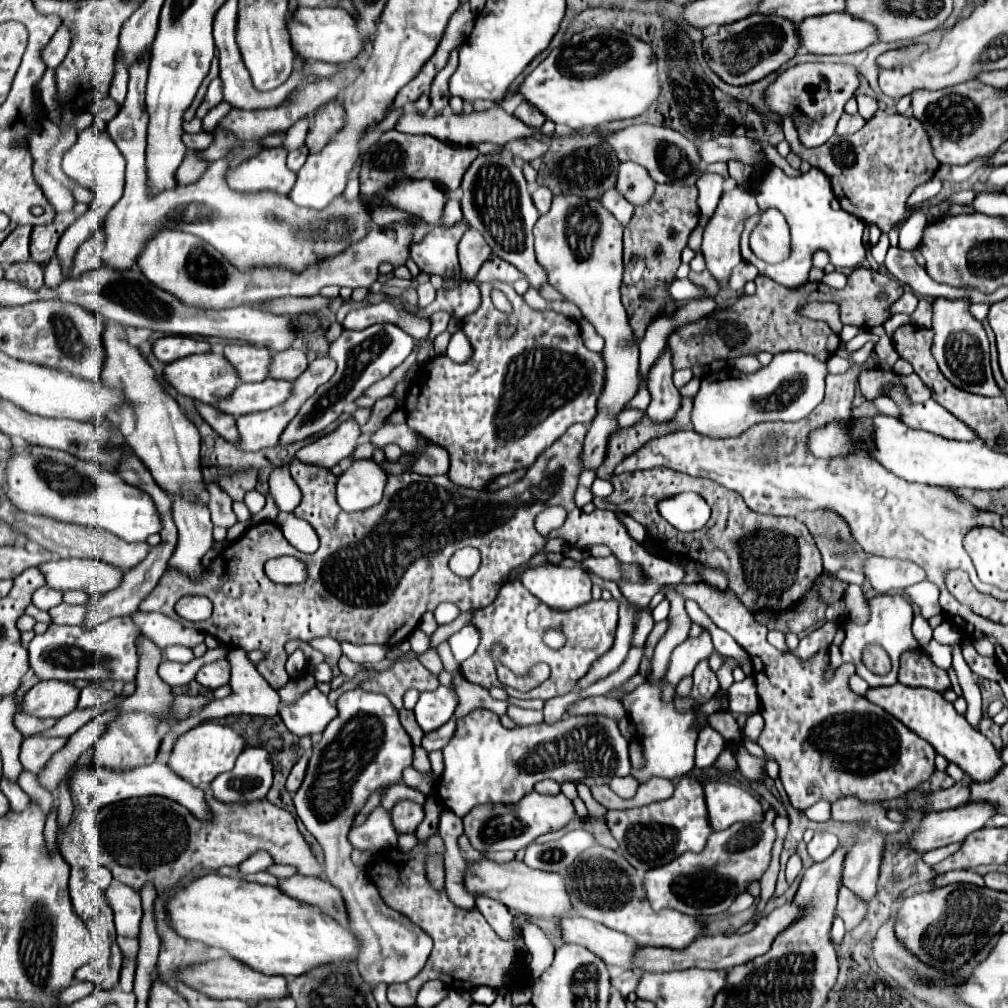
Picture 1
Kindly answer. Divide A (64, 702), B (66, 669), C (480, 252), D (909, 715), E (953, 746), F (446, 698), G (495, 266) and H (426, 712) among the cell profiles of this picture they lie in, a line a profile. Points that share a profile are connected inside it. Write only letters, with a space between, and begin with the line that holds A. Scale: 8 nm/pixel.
A
B
C
D E
F H
G

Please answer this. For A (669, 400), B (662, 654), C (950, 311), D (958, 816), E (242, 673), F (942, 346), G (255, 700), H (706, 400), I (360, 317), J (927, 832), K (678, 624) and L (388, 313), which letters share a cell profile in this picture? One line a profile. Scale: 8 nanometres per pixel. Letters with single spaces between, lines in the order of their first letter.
A
B K
C F
D J
E G
H
I L

